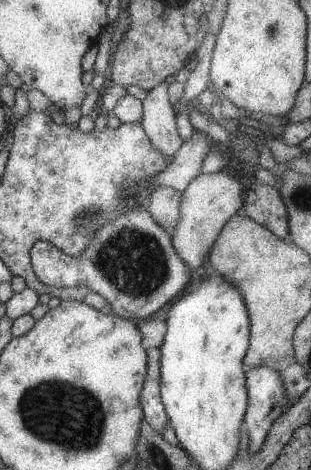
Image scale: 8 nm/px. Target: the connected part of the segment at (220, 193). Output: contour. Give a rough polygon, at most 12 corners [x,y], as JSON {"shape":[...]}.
{"shape":[[219,170],[180,192],[170,242],[190,270],[203,263],[244,191]]}

